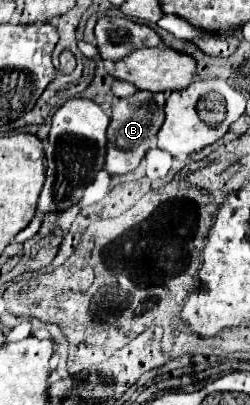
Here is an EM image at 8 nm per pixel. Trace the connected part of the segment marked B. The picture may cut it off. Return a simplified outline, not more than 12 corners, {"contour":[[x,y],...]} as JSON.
{"contour":[[164,94],[112,106],[106,170],[138,168],[164,120]]}

